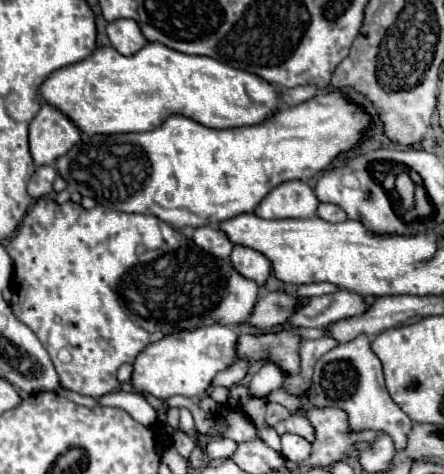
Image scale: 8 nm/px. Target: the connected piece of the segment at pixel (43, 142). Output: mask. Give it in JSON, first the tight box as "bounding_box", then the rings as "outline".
{"bounding_box":[30,104,80,166],"outline":[[[42,104],[30,122],[30,154],[36,166],[52,166],[58,156],[66,154],[80,140],[78,126],[50,104]]]}

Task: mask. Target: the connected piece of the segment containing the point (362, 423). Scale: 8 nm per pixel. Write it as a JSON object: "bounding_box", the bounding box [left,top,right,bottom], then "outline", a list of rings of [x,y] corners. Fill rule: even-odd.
{"bounding_box":[308,334,412,448],"outline":[[[360,334],[352,342],[340,344],[326,352],[314,368],[314,396],[308,398],[310,406],[314,408],[326,408],[334,406],[340,408],[348,414],[348,428],[350,432],[362,432],[362,430],[384,430],[392,436],[394,446],[402,448],[406,444],[406,434],[412,428],[412,420],[402,414],[402,410],[394,404],[390,398],[386,384],[384,384],[384,374],[382,374],[382,364],[378,356],[370,348],[370,336]]]}

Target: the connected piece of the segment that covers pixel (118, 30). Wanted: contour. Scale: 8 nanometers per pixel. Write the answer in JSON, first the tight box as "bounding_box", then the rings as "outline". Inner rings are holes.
{"bounding_box":[106,20,146,56],"outline":[[[134,20],[110,22],[106,32],[108,32],[108,38],[110,38],[112,46],[124,56],[132,56],[140,48],[146,46],[146,38],[144,38],[144,34],[140,32],[140,28]]]}

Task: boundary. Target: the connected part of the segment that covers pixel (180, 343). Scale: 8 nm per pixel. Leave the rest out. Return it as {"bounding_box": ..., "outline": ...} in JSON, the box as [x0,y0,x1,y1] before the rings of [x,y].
{"bounding_box":[132,326,238,400],"outline":[[[202,326],[196,330],[174,332],[142,350],[134,362],[132,382],[138,392],[148,392],[160,400],[168,400],[174,394],[200,396],[208,390],[214,376],[220,370],[230,368],[236,362],[238,330],[230,326]]]}

